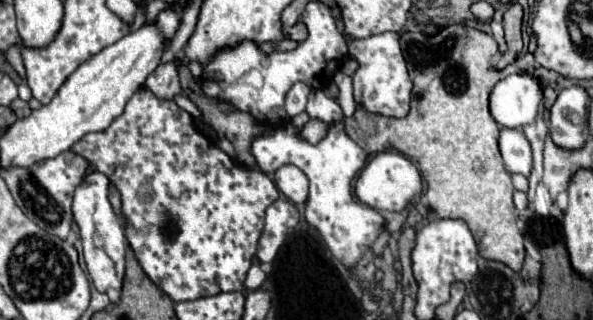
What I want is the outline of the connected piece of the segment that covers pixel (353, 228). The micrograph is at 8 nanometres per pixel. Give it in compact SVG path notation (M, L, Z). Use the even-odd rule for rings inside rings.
M335 122L329 128L329 134L319 144L309 144L299 136L299 128L295 128L293 124L285 124L275 134L255 138L253 156L265 174L275 172L283 164L295 164L307 174L311 186L309 186L305 218L309 226L313 226L321 234L331 254L337 260L341 260L345 268L353 270L357 262L365 256L365 252L371 248L379 232L383 230L385 218L377 210L357 202L351 194L353 180L359 174L359 170L365 166L367 154L345 134L343 122Z

